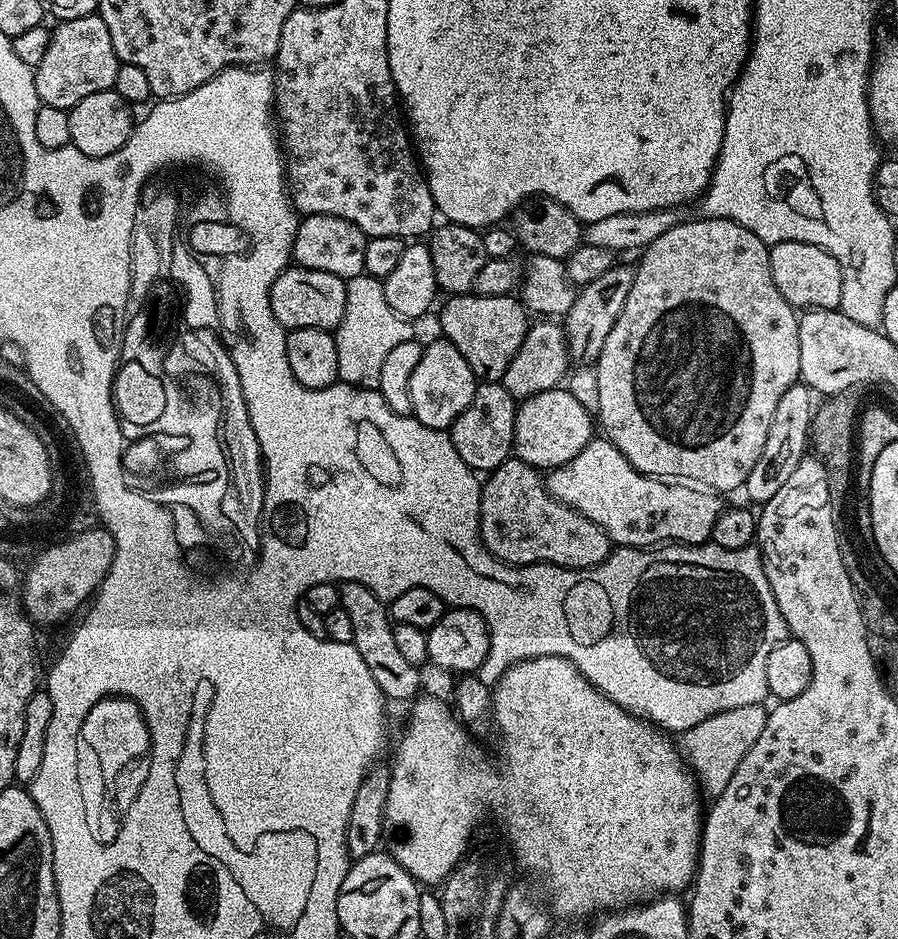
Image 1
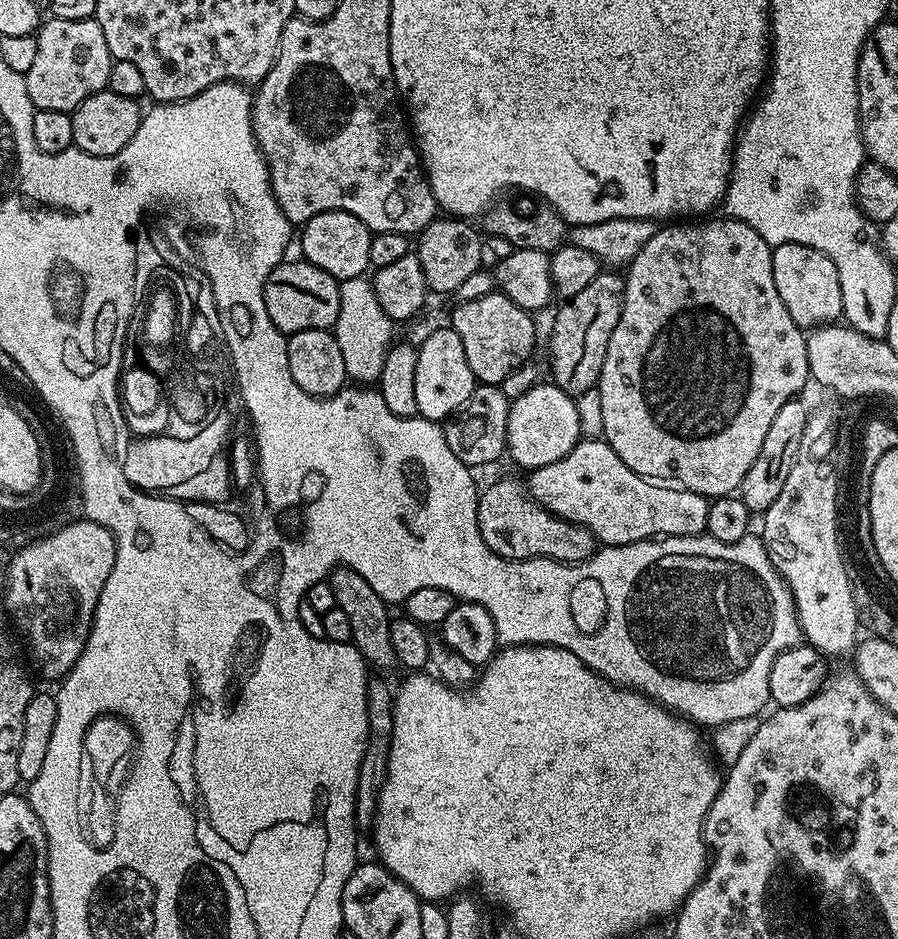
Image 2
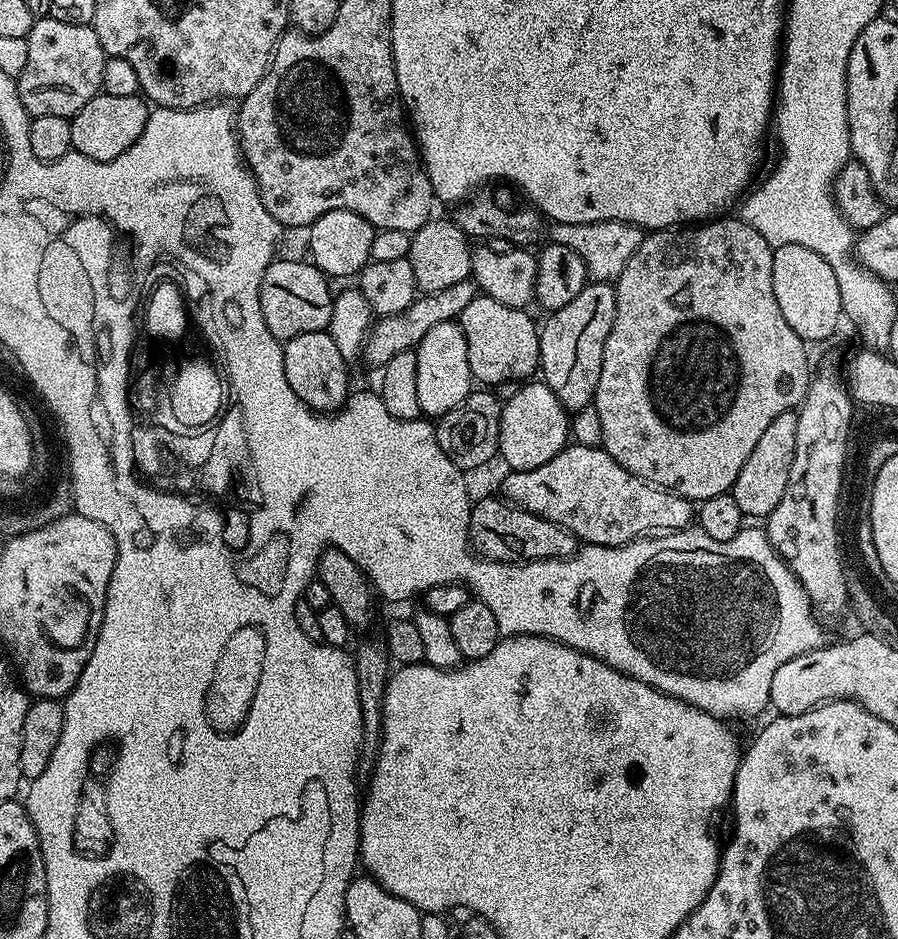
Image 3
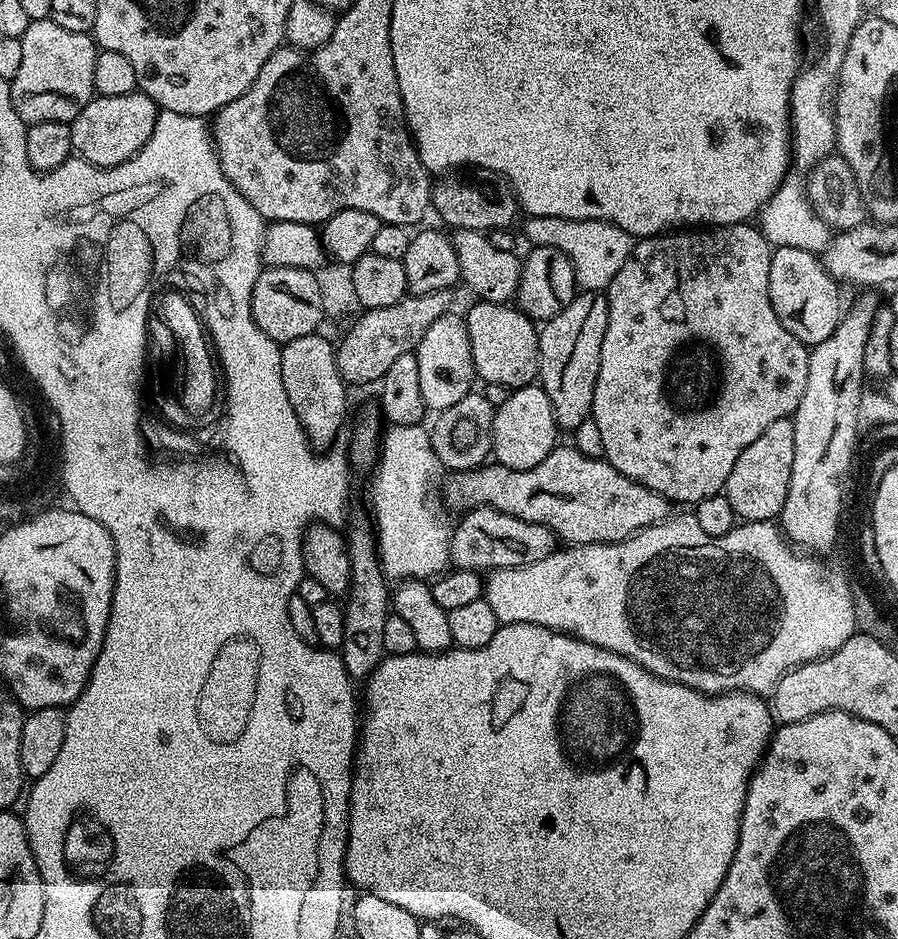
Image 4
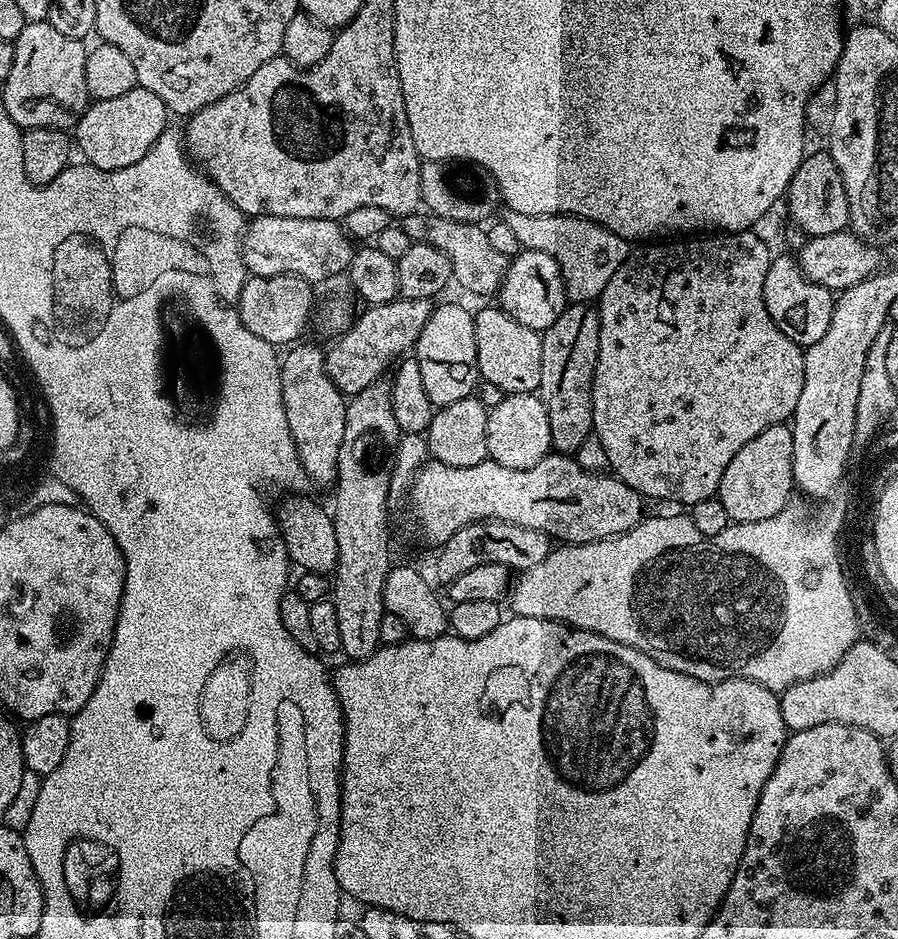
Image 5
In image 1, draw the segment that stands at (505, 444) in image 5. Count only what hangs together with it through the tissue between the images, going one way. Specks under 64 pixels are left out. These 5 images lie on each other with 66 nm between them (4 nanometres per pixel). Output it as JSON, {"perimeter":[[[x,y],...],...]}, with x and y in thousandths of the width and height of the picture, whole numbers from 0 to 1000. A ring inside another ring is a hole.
{"perimeter":[[[620,411],[604,420],[578,427],[572,449],[573,489],[598,501],[614,501],[635,492],[644,479],[661,468],[661,443],[635,420],[631,412]],[[660,456],[660,460],[659,460]]]}

